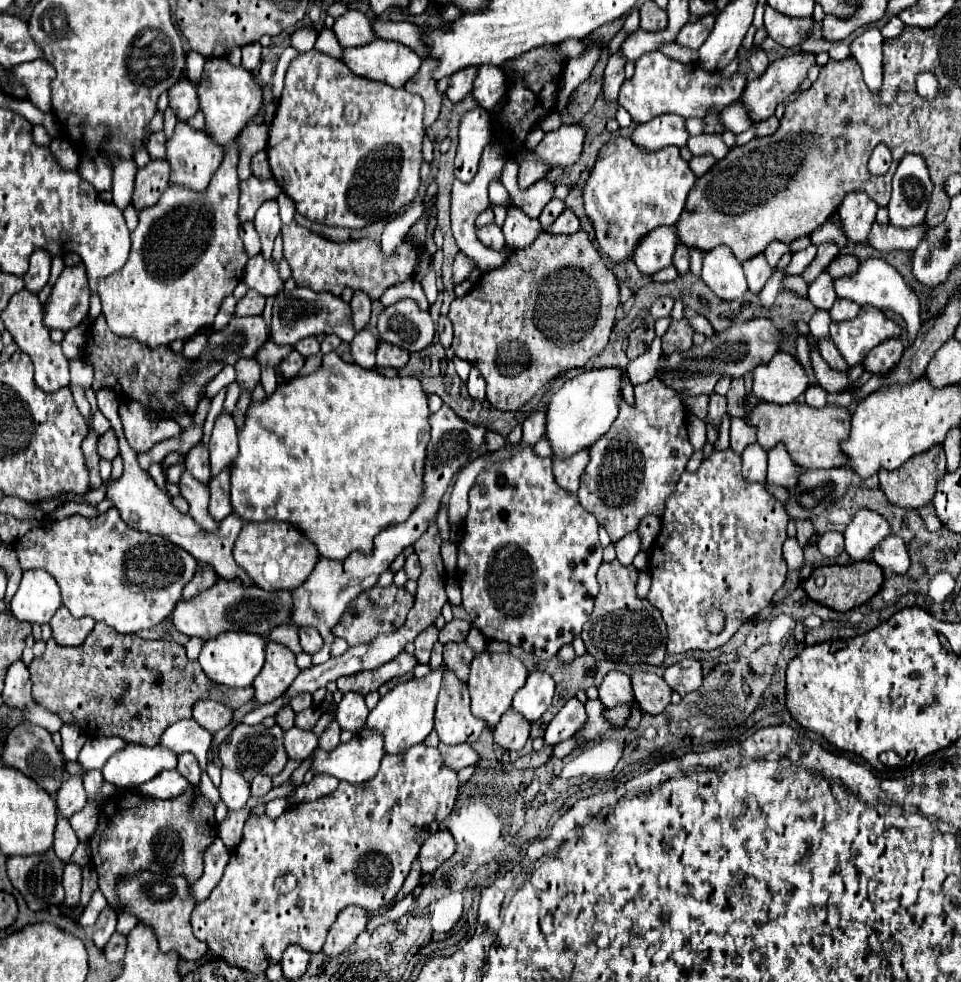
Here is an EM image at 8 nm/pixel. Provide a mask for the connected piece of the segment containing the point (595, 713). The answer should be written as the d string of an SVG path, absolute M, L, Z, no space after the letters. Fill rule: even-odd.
M588 699L586 702L586 710L588 710L588 724L578 732L580 736L584 736L588 742L600 738L600 736L606 736L608 732L616 730L612 724L608 724L604 720L604 706L598 699Z

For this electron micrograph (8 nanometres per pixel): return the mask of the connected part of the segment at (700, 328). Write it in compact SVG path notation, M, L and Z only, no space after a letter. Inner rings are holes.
M696 314L696 316L692 316L692 318L688 318L688 322L690 322L690 326L696 330L696 332L700 332L700 334L704 334L706 338L710 338L710 336L714 336L714 330L712 330L712 324L704 318L704 316L700 316L700 314Z

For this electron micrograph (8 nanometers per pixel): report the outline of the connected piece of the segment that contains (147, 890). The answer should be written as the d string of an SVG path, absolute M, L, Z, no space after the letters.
M140 872L136 876L124 878L124 882L118 884L118 896L122 902L122 908L118 912L132 912L138 916L140 922L152 926L156 930L160 950L164 952L176 950L184 960L194 960L194 962L208 952L208 944L200 942L192 934L190 914L196 906L196 900L184 876L162 876L154 872Z

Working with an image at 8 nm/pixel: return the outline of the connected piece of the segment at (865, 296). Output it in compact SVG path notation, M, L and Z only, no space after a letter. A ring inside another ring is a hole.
M880 258L860 260L856 274L834 278L834 292L836 292L838 298L854 300L860 306L872 304L872 306L878 306L878 308L890 308L892 312L896 312L896 314L900 314L904 318L906 330L908 330L908 342L912 344L916 340L916 334L920 330L918 298L916 298L914 290L908 286L908 282L902 278L902 274L894 266L890 266L886 260L880 260Z

